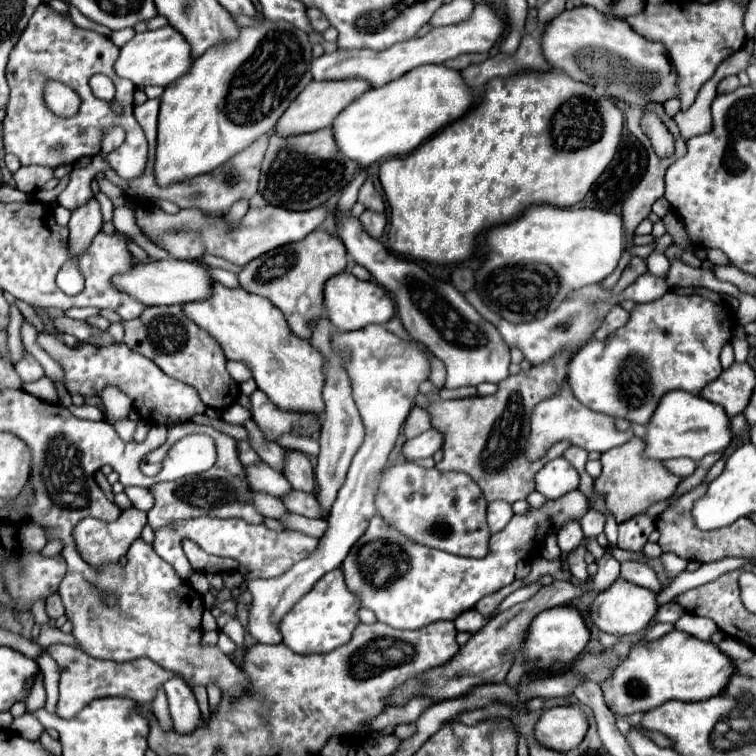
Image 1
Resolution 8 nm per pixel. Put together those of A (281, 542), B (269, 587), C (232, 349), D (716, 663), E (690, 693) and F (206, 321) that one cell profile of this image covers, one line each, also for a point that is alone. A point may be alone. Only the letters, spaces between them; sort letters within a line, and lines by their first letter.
A
B
C F
D E

